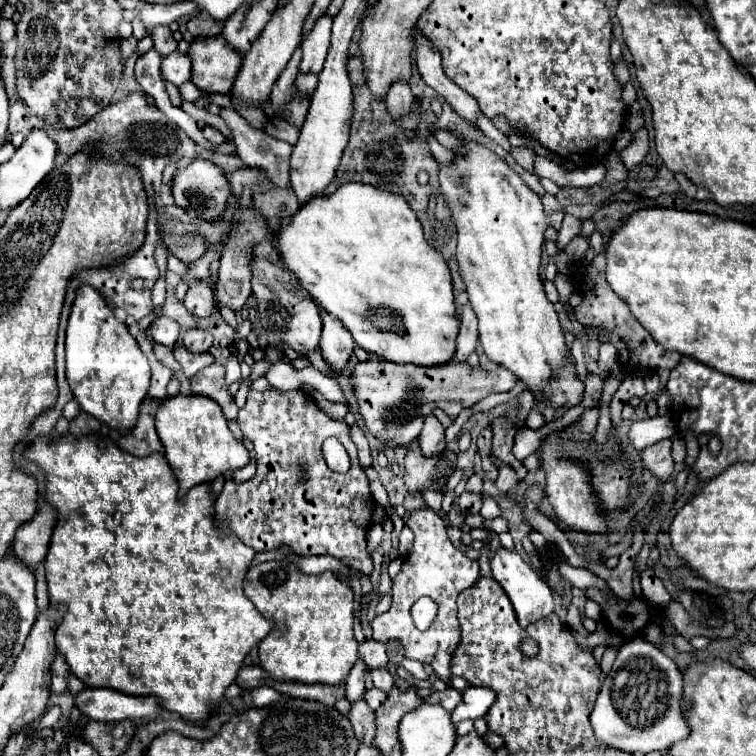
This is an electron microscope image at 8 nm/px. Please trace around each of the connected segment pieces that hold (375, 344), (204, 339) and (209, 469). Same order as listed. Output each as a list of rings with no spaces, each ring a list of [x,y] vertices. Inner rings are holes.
[[[349,182],[349,184],[343,184],[331,196],[317,196],[317,198],[309,200],[307,204],[303,204],[299,208],[299,212],[287,224],[281,224],[277,230],[273,230],[273,236],[275,236],[275,242],[277,242],[277,248],[281,254],[281,262],[285,264],[285,268],[297,276],[297,280],[307,290],[307,294],[311,294],[311,298],[317,306],[329,310],[333,316],[337,316],[345,324],[345,328],[351,332],[353,340],[361,348],[365,348],[367,352],[381,354],[385,360],[393,360],[393,362],[401,362],[401,364],[417,364],[417,366],[443,366],[453,358],[455,340],[457,340],[457,334],[461,328],[461,320],[459,320],[459,314],[455,308],[451,274],[449,274],[447,262],[441,258],[441,252],[435,250],[431,244],[427,244],[427,240],[423,236],[421,222],[417,220],[417,214],[413,214],[411,206],[405,202],[405,198],[389,194],[385,190],[377,190],[369,184]]]
[[[191,328],[191,330],[185,330],[181,334],[181,340],[185,344],[185,348],[193,354],[201,354],[201,352],[207,352],[213,344],[213,336],[211,332],[207,330],[201,330],[201,328]]]
[[[179,392],[165,396],[155,414],[155,430],[165,448],[165,458],[177,476],[179,496],[185,496],[197,484],[213,482],[219,474],[235,472],[249,462],[249,452],[241,440],[231,434],[221,406],[203,394]]]

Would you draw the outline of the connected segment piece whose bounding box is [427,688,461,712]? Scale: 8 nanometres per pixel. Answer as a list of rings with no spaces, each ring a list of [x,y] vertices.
[[[447,688],[447,690],[443,690],[443,692],[433,692],[433,694],[427,698],[427,702],[441,704],[441,706],[445,706],[445,710],[453,712],[455,706],[461,702],[461,694],[459,694],[455,688]]]

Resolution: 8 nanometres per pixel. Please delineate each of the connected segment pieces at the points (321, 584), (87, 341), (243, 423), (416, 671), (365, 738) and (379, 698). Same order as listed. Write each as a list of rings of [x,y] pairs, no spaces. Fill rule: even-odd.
[[[271,560],[249,568],[243,590],[245,596],[255,604],[255,608],[275,622],[273,630],[259,644],[259,658],[263,670],[279,680],[299,680],[307,684],[339,684],[347,678],[353,662],[357,662],[359,658],[357,640],[353,636],[353,590],[347,580],[333,572],[305,574],[289,560]]]
[[[83,286],[75,298],[67,326],[67,382],[81,410],[119,434],[133,430],[139,404],[147,396],[151,368],[127,326],[113,316],[113,308],[91,286]]]
[[[249,390],[247,404],[239,410],[239,428],[255,444],[257,474],[247,482],[229,478],[215,504],[215,520],[231,528],[243,544],[253,550],[289,546],[299,556],[333,556],[349,568],[371,574],[373,562],[367,548],[367,528],[373,512],[369,480],[359,466],[357,446],[349,438],[343,420],[327,416],[311,394],[293,390]],[[335,436],[351,458],[347,474],[329,470],[321,454],[325,438]],[[301,466],[309,470],[309,480],[299,482]]]
[[[404,658],[401,662],[401,665],[416,678],[421,680],[428,679],[428,674],[424,669],[423,663],[416,660],[412,661],[410,659]]]
[[[361,698],[357,702],[353,702],[353,708],[349,712],[349,720],[353,724],[355,736],[359,738],[359,742],[373,742],[375,738],[375,712],[367,706],[367,702]]]
[[[367,690],[365,692],[365,700],[369,702],[369,706],[373,706],[373,710],[377,710],[383,702],[385,702],[385,698],[387,698],[387,694],[383,692],[383,690]]]

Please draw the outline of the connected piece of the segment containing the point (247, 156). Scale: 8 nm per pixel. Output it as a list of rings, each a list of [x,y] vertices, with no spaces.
[[[223,108],[219,116],[231,128],[239,158],[245,162],[241,166],[239,161],[239,169],[261,168],[277,188],[287,188],[289,186],[289,154],[293,146],[269,136],[263,130],[249,126],[247,120],[243,120],[235,110]]]

